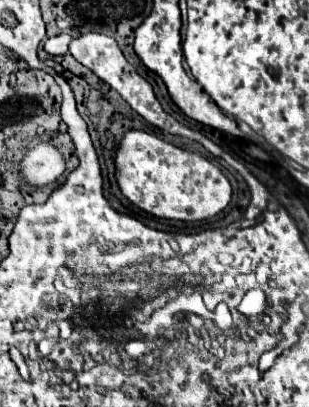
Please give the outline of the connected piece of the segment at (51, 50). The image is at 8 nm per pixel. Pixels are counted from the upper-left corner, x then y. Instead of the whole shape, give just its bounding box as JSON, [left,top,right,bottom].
[44,34,72,56]

